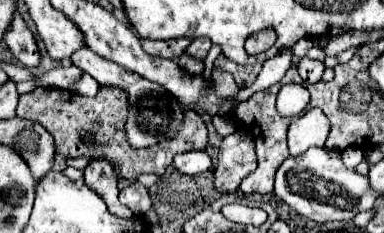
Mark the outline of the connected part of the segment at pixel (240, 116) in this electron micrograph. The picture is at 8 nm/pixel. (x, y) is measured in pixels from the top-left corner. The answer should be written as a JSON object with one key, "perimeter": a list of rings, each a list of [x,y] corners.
{"perimeter":[[[289,68],[287,74],[277,82],[273,84],[271,88],[263,90],[263,92],[255,92],[247,102],[239,104],[233,114],[235,114],[235,120],[239,120],[241,124],[245,124],[245,130],[249,130],[255,138],[255,144],[257,144],[257,170],[251,172],[247,178],[243,178],[239,190],[243,194],[271,194],[273,192],[273,182],[275,182],[275,172],[277,168],[289,158],[289,150],[287,150],[287,126],[289,126],[289,118],[287,116],[279,116],[277,108],[275,108],[275,98],[277,98],[277,92],[283,84],[287,82],[299,82],[303,84],[301,76],[297,74],[297,68]]]}

